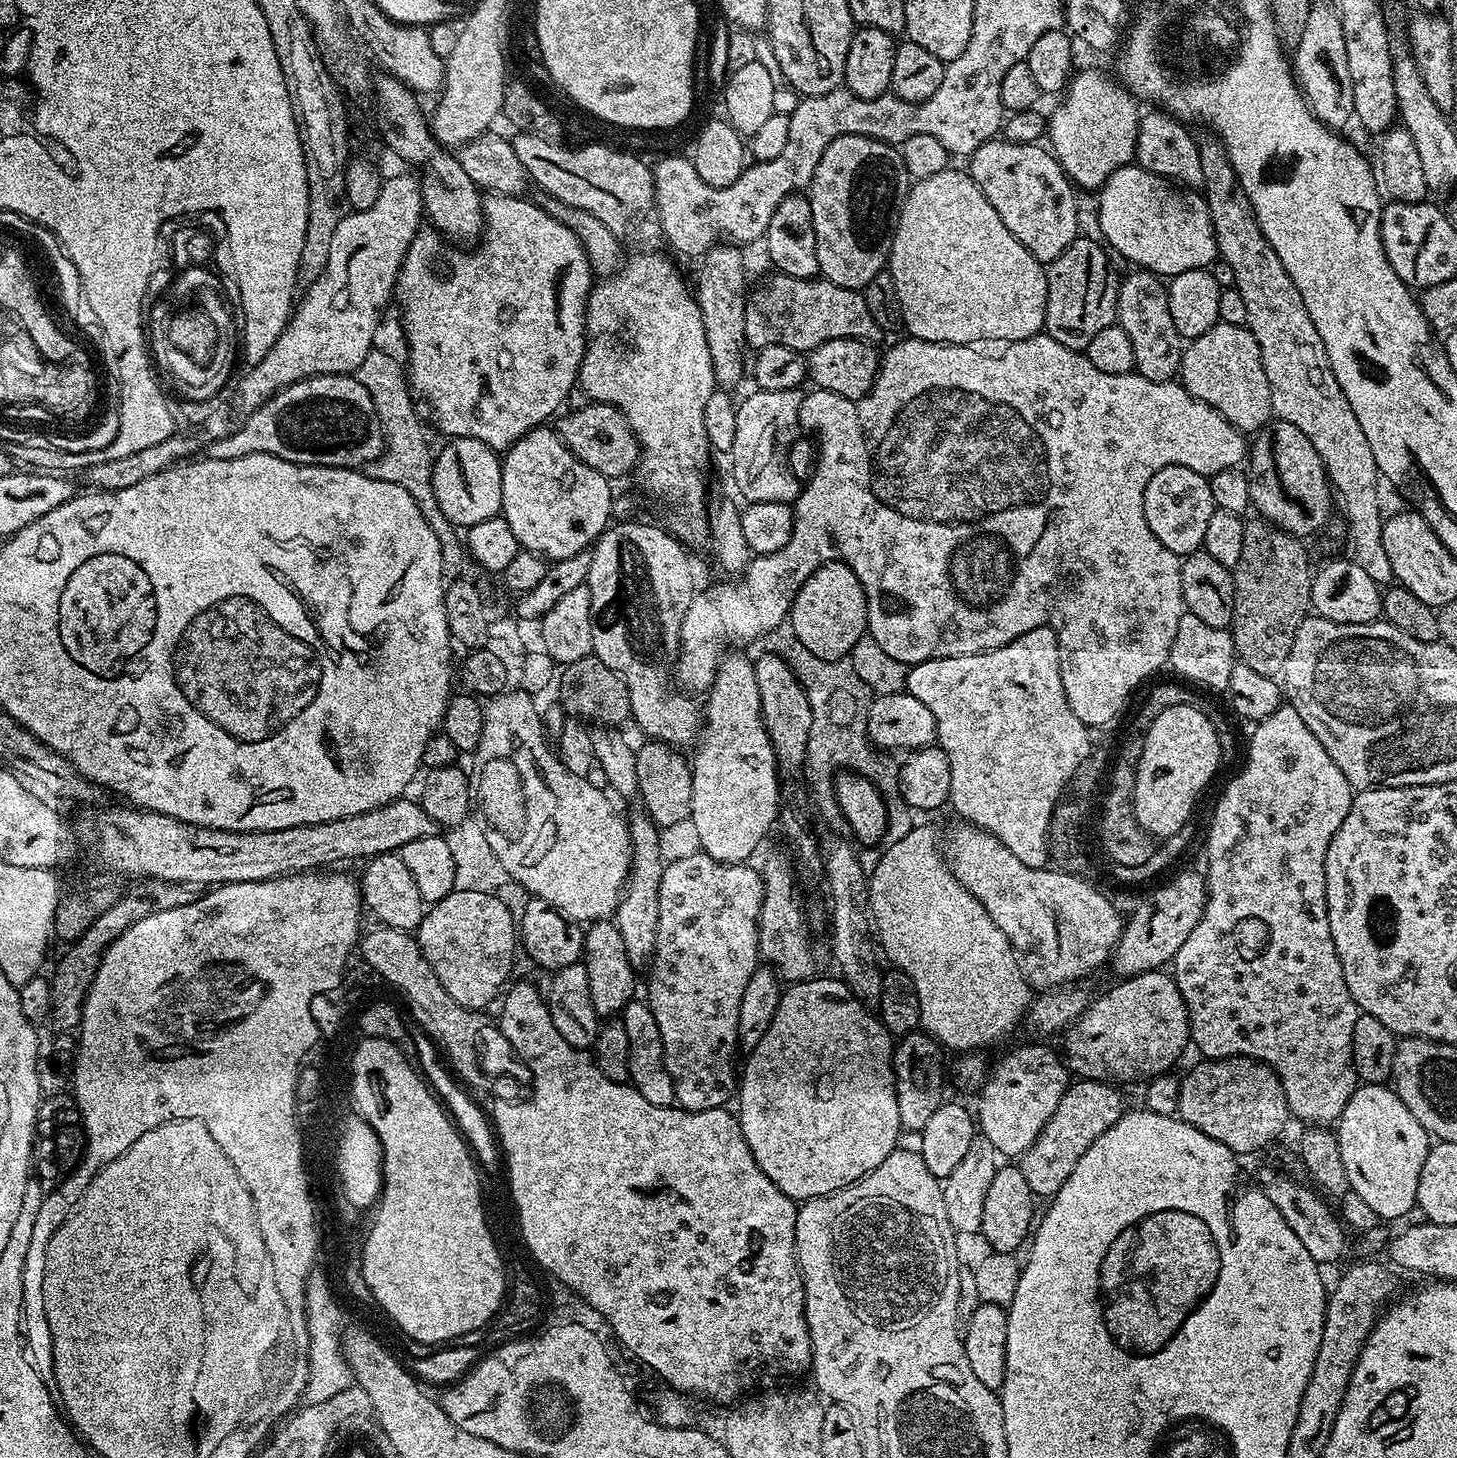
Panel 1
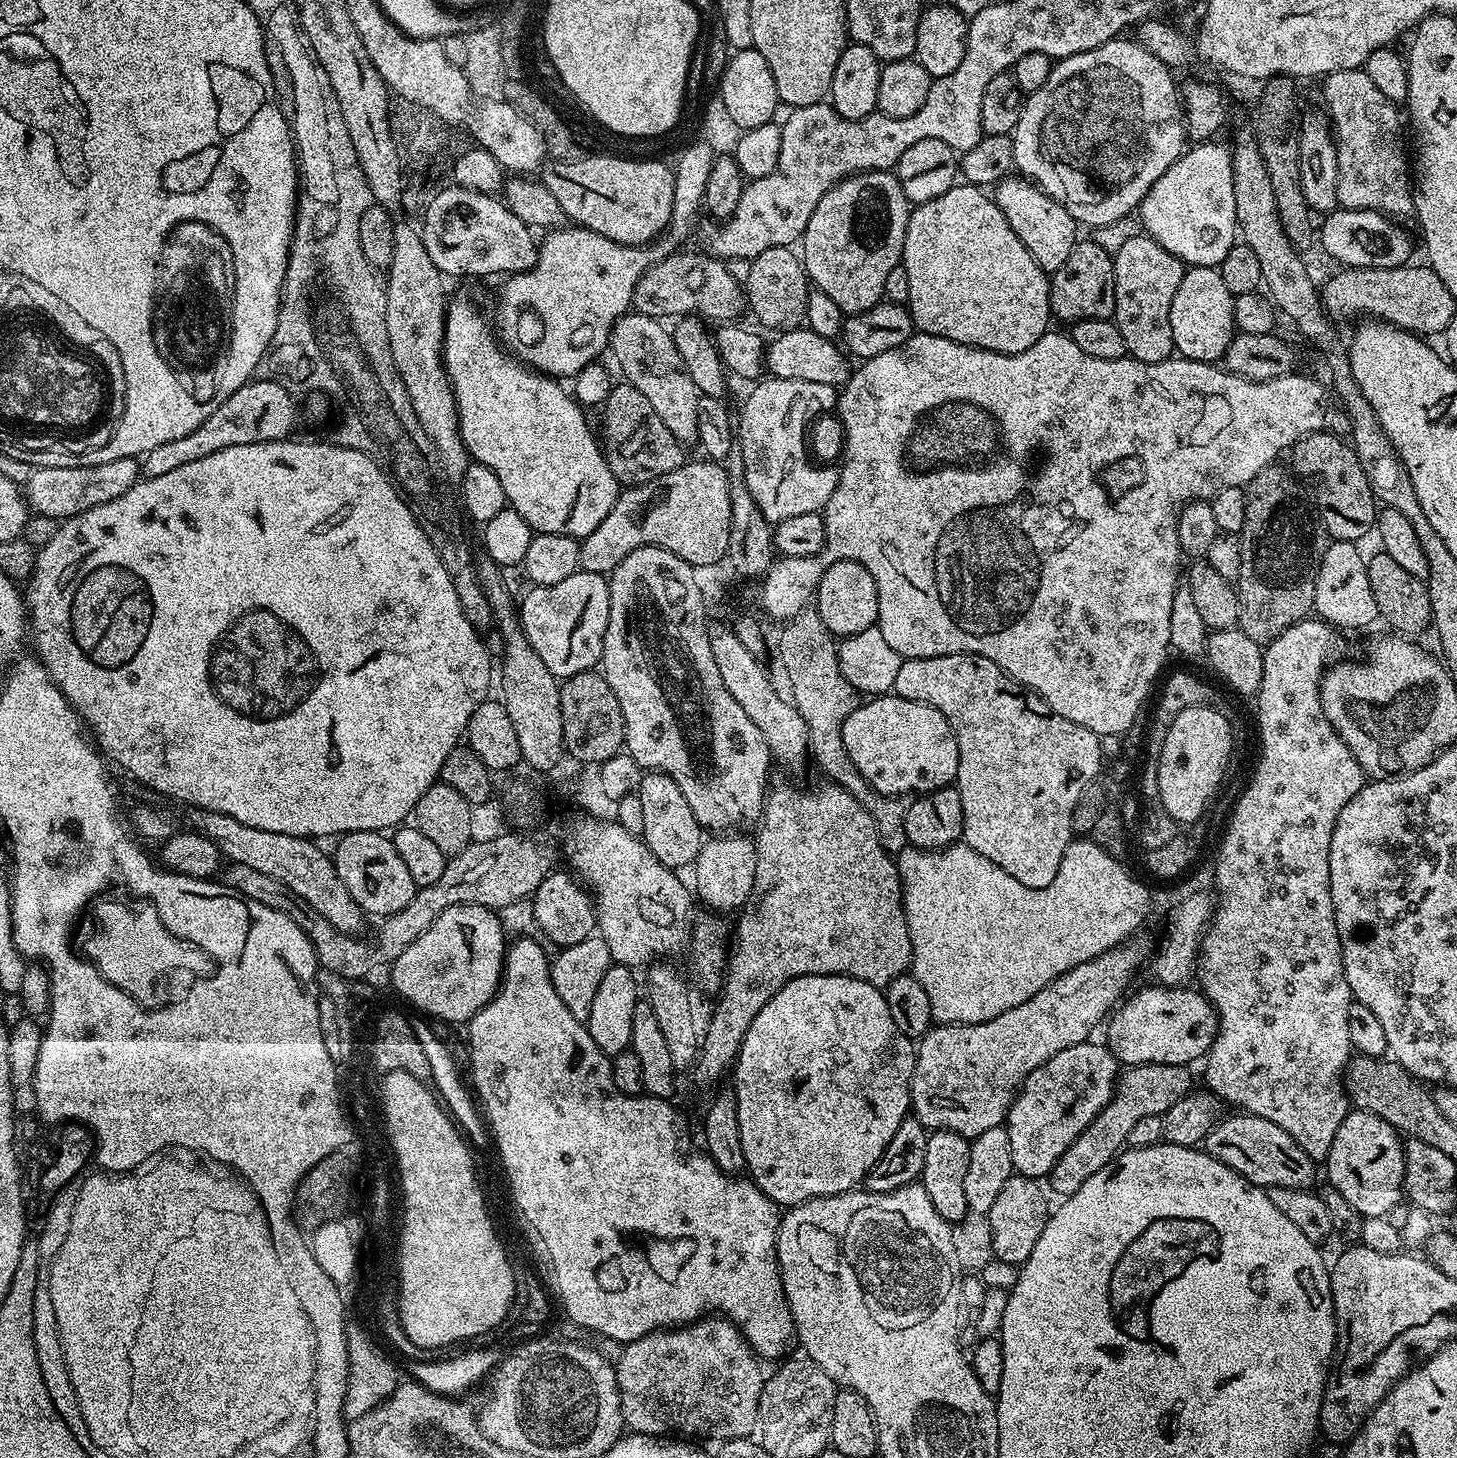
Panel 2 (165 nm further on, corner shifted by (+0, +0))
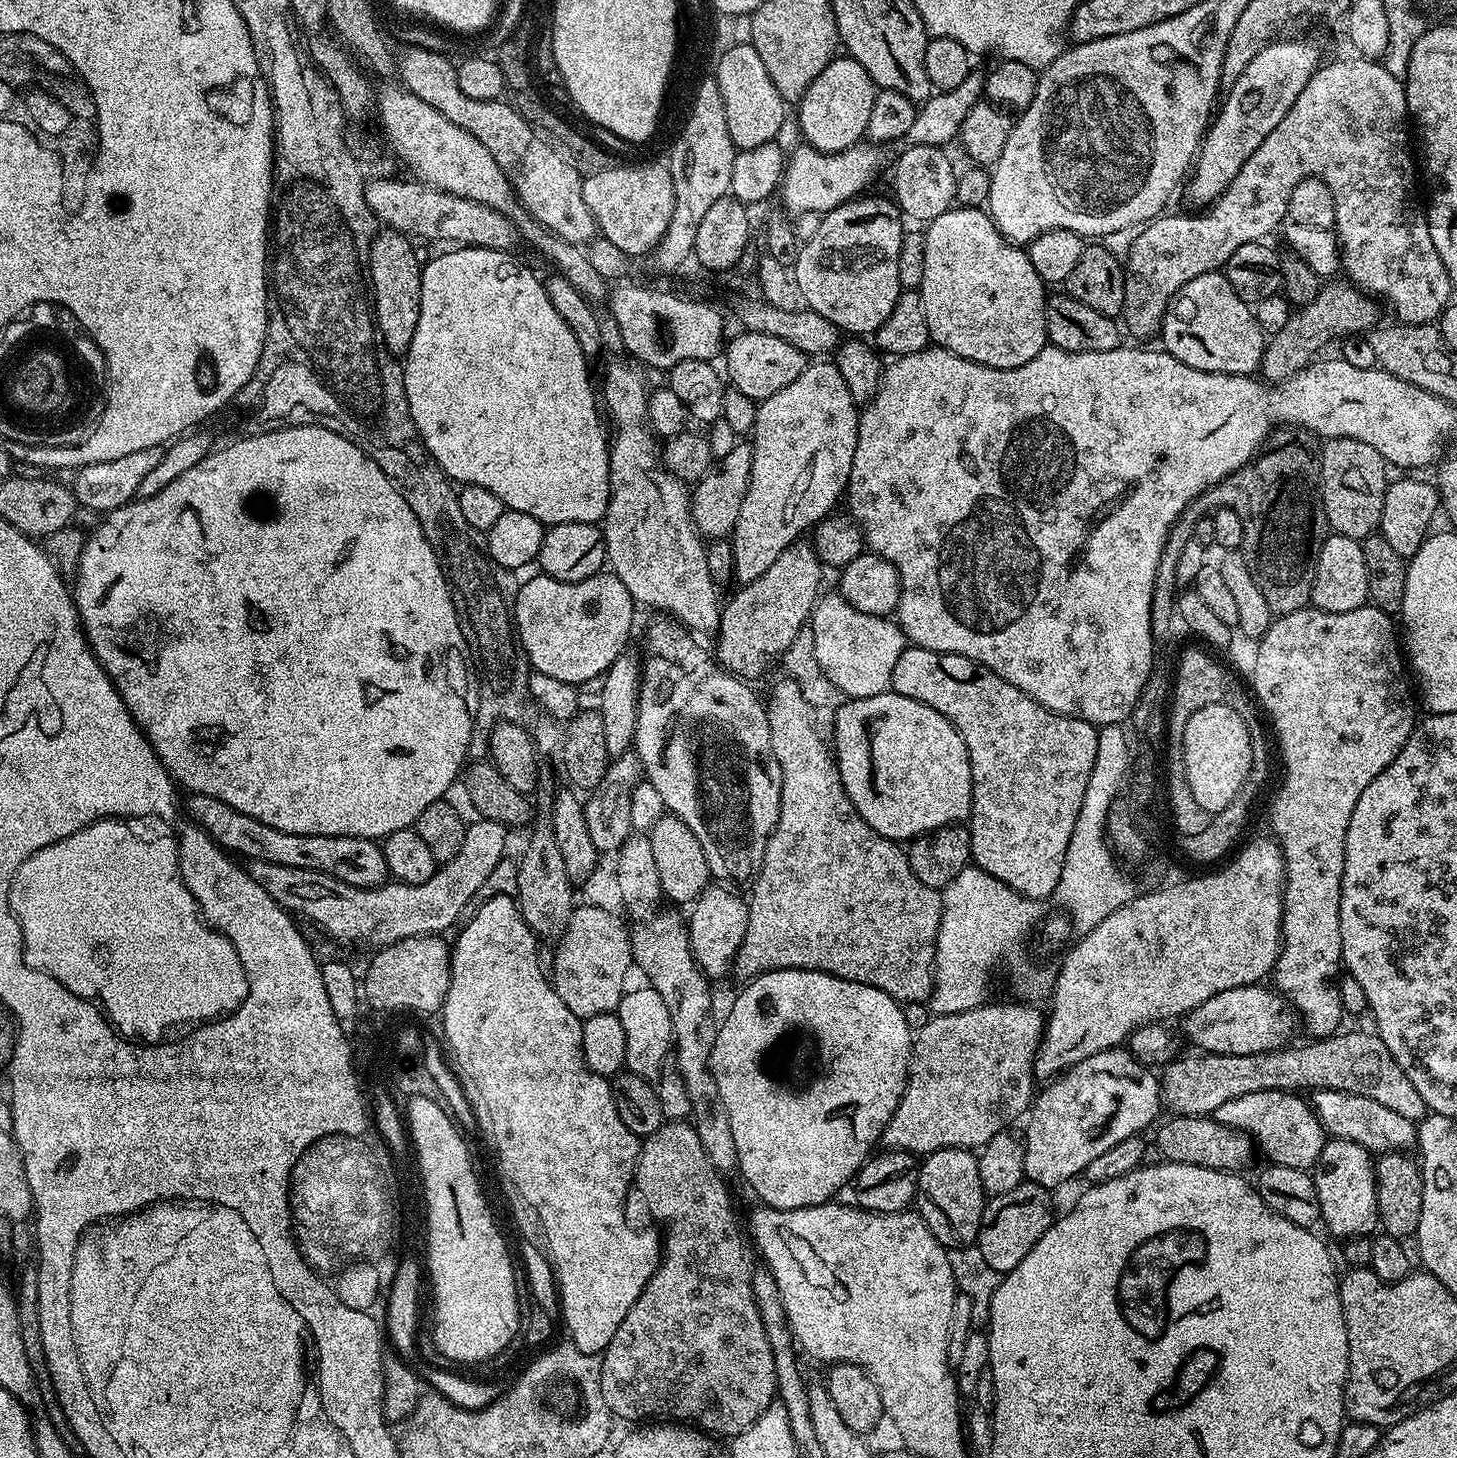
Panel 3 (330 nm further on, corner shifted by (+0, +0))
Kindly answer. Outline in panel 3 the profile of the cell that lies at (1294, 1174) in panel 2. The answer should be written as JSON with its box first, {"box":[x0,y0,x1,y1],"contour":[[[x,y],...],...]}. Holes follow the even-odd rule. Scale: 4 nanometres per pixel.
{"box":[1154,1115,1254,1171],"contour":[[[1175,1115],[1166,1121],[1154,1136],[1154,1142],[1162,1151],[1167,1163],[1202,1165],[1220,1171],[1241,1171],[1252,1158],[1254,1142],[1247,1133],[1237,1132],[1218,1123],[1210,1116]]]}

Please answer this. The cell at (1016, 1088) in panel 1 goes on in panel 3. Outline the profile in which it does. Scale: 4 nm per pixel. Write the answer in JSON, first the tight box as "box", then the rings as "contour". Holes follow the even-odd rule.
{"box":[1022,1047,1162,1190],"contour":[[[1123,1047],[1107,1048],[1090,1058],[1082,1058],[1067,1072],[1061,1072],[1051,1082],[1039,1089],[1038,1095],[1027,1113],[1028,1129],[1022,1135],[1024,1145],[1024,1175],[1033,1184],[1055,1190],[1059,1184],[1079,1177],[1094,1158],[1099,1158],[1110,1146],[1122,1142],[1122,1138],[1141,1135],[1144,1127],[1159,1114],[1162,1109],[1162,1093],[1157,1073],[1145,1066]]]}

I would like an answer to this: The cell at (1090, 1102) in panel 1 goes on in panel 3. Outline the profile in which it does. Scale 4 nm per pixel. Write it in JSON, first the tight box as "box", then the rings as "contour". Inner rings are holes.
{"box":[1159,1030,1429,1122],"contour":[[[1372,1030],[1344,1031],[1313,1039],[1308,1042],[1312,1044],[1304,1044],[1301,1048],[1285,1046],[1275,1052],[1241,1056],[1181,1055],[1171,1064],[1163,1065],[1159,1077],[1163,1103],[1167,1107],[1169,1104],[1173,1108],[1172,1112],[1181,1116],[1207,1117],[1216,1113],[1222,1102],[1230,1102],[1230,1098],[1242,1098],[1242,1094],[1329,1088],[1374,1098],[1374,1102],[1382,1102],[1382,1106],[1398,1110],[1402,1118],[1417,1122],[1424,1119],[1429,1114],[1426,1102],[1422,1102],[1422,1094],[1414,1090],[1414,1082],[1406,1078],[1402,1066],[1394,1062],[1390,1050],[1386,1050],[1386,1042],[1382,1042],[1382,1038]]]}

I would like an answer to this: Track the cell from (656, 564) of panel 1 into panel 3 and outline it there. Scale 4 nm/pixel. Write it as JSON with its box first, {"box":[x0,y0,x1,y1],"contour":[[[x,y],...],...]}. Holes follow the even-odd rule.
{"box":[634,618,782,886],"contour":[[[671,618],[656,620],[648,628],[648,637],[644,640],[644,648],[648,651],[648,657],[642,660],[642,671],[638,685],[638,722],[636,723],[636,739],[634,751],[640,757],[643,775],[647,783],[662,794],[662,802],[665,809],[671,815],[677,816],[690,830],[694,830],[694,838],[698,838],[698,846],[702,846],[702,854],[706,854],[708,871],[717,881],[728,886],[736,884],[751,885],[762,870],[762,858],[766,858],[766,846],[774,826],[778,822],[780,813],[780,787],[782,786],[782,770],[774,758],[774,750],[770,746],[770,722],[768,721],[767,707],[758,697],[752,693],[751,683],[745,682],[739,675],[733,674],[727,668],[721,666],[714,659],[713,653],[708,652],[699,644],[697,637],[689,629],[681,626]]]}

